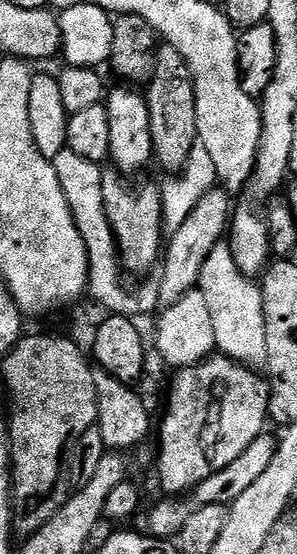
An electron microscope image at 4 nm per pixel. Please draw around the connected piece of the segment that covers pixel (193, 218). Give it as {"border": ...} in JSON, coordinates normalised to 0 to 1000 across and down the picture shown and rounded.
{"border":[[[758,343],[704,345],[687,356],[673,356],[673,370],[660,370],[660,377],[633,384],[633,399],[620,399],[620,406],[606,406],[606,413],[593,413],[569,426],[539,469],[545,504],[529,505],[532,538],[549,549],[606,543],[606,536],[663,520],[687,471],[700,471],[700,457],[714,457],[724,442],[751,437],[764,422],[781,394],[781,359],[774,366],[771,357],[778,359],[778,354]]]}

